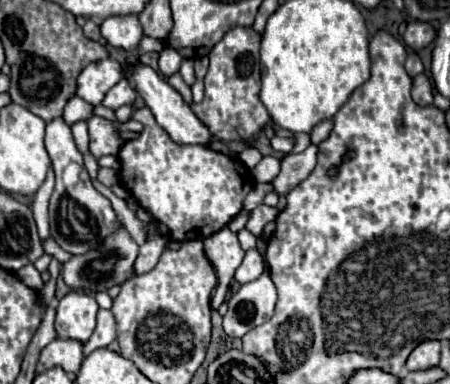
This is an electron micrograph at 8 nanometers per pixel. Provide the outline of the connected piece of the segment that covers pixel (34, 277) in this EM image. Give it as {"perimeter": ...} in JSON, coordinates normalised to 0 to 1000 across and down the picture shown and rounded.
{"perimeter":[[[58,688],[49,703],[36,708],[36,719],[40,719],[49,734],[58,734],[62,745],[76,745],[76,750],[84,750],[84,755],[89,755],[89,745],[98,745],[98,734],[93,734],[93,724],[89,724],[89,708],[76,698],[76,688]]]}

